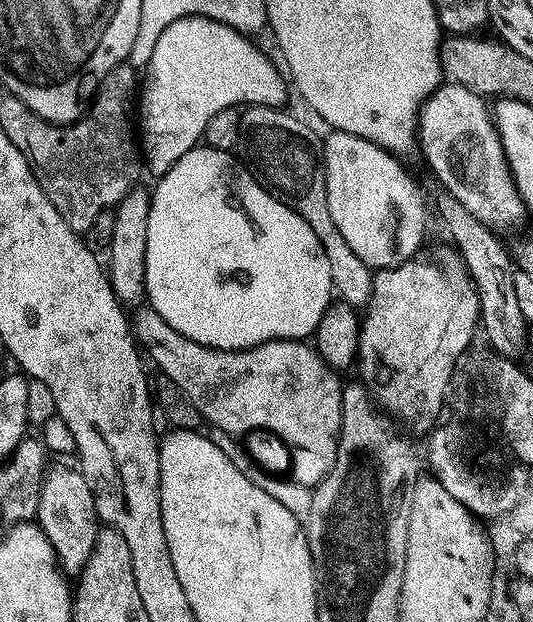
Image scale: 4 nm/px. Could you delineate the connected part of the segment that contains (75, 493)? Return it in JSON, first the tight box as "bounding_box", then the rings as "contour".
{"bounding_box":[36,465,101,575],"contour":[[[57,465],[46,470],[36,520],[56,549],[62,570],[69,575],[80,574],[95,547],[101,522],[95,509],[94,494],[78,468]]]}

